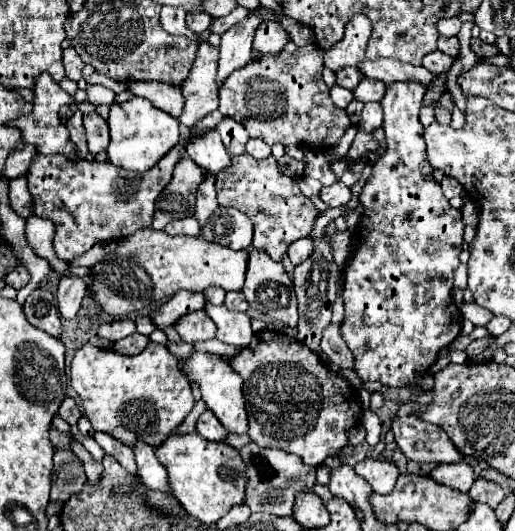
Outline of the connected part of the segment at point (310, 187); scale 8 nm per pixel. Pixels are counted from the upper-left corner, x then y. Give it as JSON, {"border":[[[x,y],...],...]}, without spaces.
{"border":[[[302,176],[302,178],[300,178],[300,190],[302,190],[306,196],[310,196],[310,198],[316,202],[316,208],[322,212],[322,210],[328,210],[328,206],[322,204],[320,198],[318,198],[318,190],[320,190],[320,188],[322,188],[322,184],[320,184],[318,180],[314,180],[314,178],[310,178],[310,176]]]}

